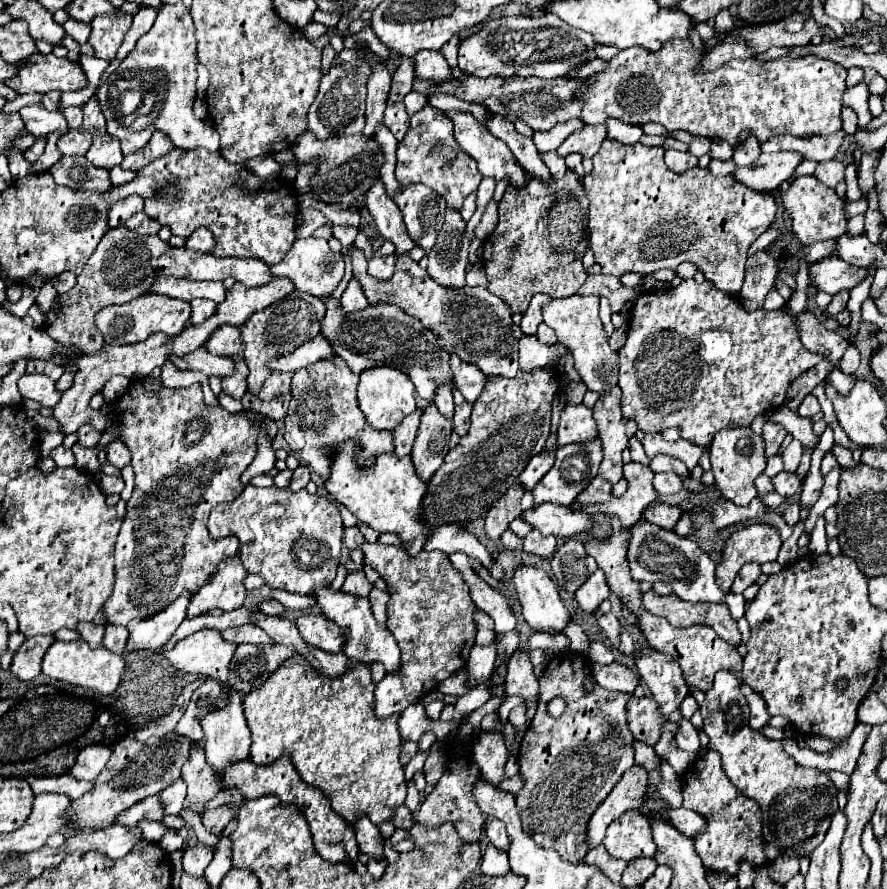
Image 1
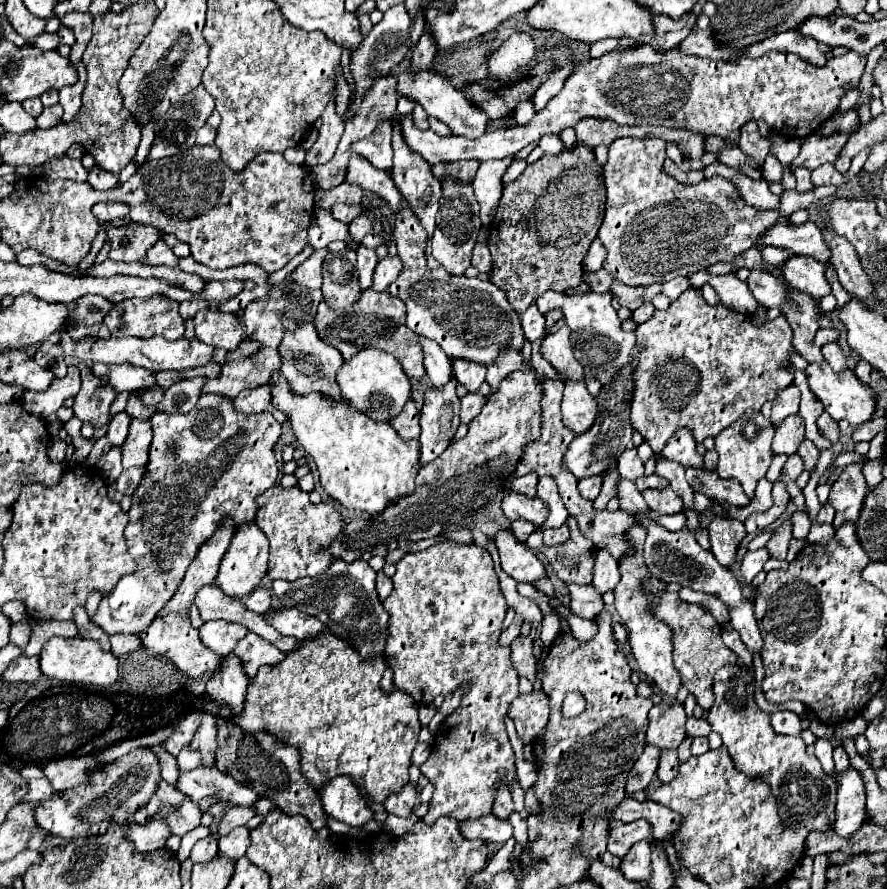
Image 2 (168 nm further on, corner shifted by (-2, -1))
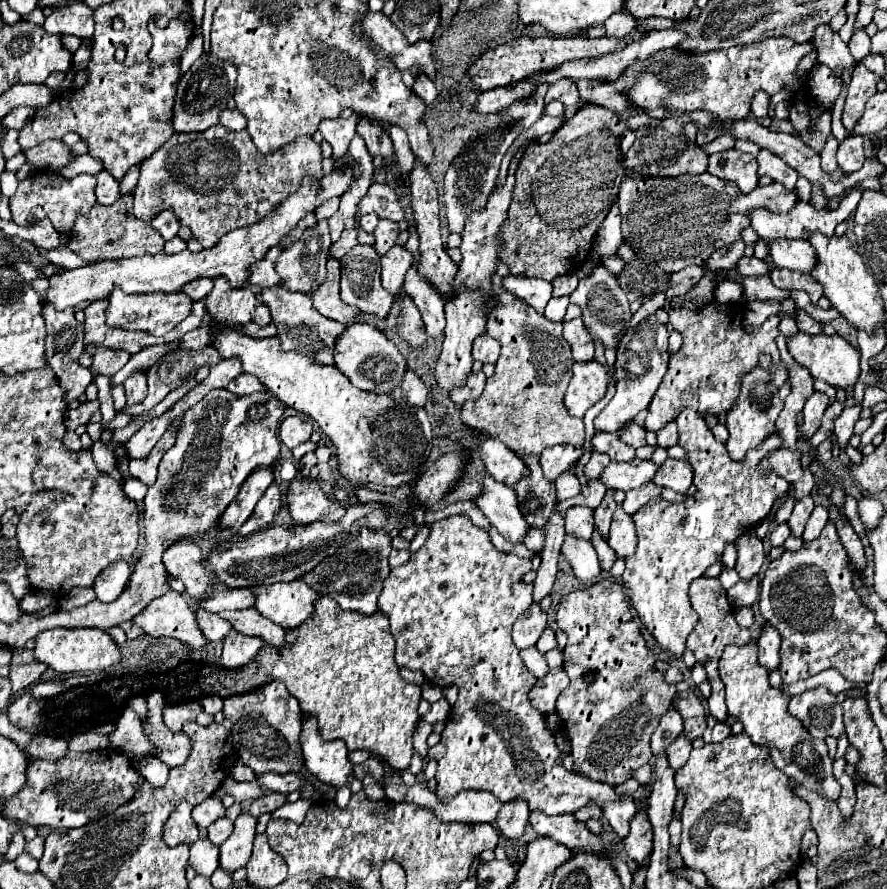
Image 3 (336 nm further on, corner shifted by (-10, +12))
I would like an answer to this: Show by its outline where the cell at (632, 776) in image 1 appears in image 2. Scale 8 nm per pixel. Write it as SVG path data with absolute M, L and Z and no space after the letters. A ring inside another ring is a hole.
M646 747L644 753L638 757L626 781L626 797L632 797L636 791L644 791L650 785L658 767L658 753L660 749Z

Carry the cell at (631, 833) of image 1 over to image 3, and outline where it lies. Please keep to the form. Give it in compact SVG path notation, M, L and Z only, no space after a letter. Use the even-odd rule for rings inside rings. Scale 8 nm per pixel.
M624 798L620 802L606 802L602 806L604 818L610 822L610 826L614 828L614 832L620 838L628 836L628 826L630 826L630 818L636 814L636 804L634 798Z

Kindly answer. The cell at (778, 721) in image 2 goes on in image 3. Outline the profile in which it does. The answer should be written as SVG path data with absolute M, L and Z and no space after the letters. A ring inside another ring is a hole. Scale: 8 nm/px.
M822 686L794 696L788 710L806 726L814 738L840 738L844 734L842 704L838 704L836 694Z

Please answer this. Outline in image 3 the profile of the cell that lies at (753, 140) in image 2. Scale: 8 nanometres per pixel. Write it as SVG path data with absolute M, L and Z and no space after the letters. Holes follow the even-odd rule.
M758 90L752 98L752 112L758 118L764 118L764 116L768 116L768 104L770 104L770 96L764 90Z

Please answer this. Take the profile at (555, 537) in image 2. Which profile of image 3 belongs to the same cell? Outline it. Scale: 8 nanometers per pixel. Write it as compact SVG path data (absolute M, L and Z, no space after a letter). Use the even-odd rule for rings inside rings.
M586 506L570 508L566 514L566 530L584 540L590 540L594 532L594 510Z

